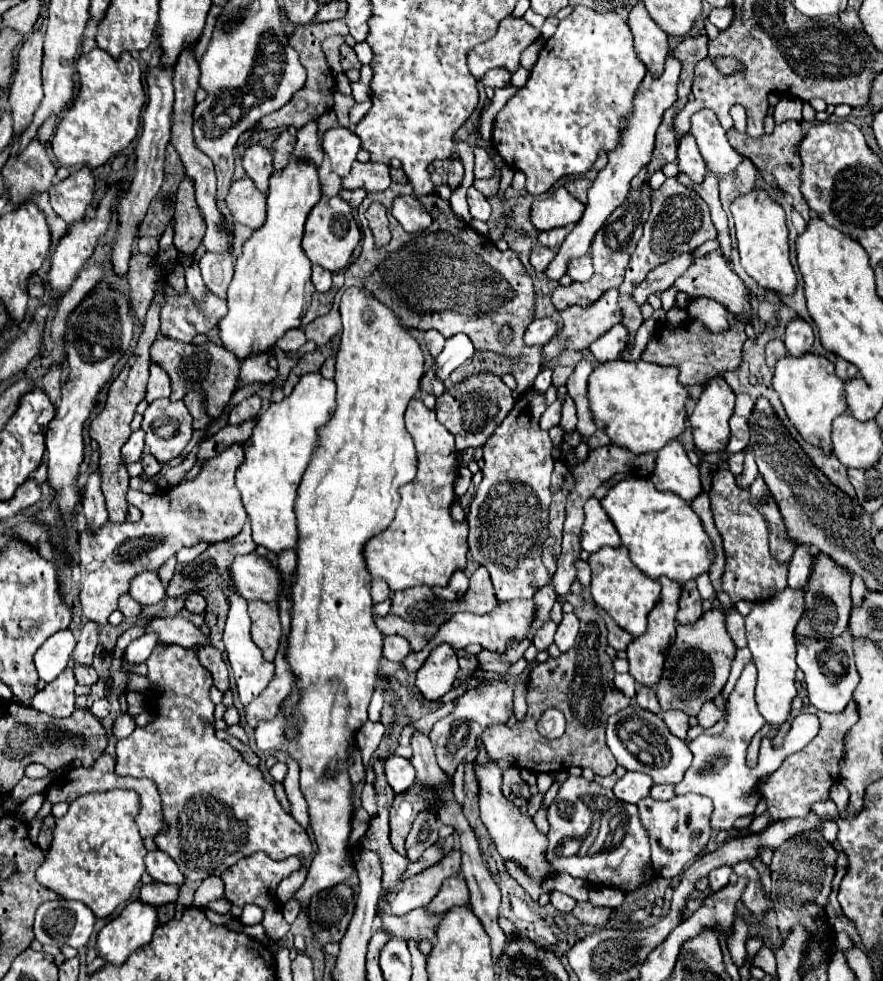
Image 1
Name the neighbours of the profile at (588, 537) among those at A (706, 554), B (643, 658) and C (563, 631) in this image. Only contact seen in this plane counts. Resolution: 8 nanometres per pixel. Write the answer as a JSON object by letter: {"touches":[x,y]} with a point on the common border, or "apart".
{"A":{"touches":[611,521]},"B":"apart","C":"apart"}

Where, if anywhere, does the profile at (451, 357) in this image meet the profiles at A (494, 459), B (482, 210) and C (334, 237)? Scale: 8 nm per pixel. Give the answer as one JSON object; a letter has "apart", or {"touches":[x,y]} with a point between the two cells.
{"A":"apart","B":"apart","C":"apart"}

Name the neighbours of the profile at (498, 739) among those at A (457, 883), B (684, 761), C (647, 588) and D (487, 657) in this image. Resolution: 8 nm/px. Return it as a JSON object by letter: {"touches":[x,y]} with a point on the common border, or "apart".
{"A":"apart","B":{"touches":[605,732]},"C":{"touches":[591,596]},"D":"apart"}

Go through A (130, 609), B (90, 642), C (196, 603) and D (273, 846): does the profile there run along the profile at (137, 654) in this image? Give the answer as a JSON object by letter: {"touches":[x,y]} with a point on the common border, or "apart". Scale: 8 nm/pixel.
{"A":"apart","B":"apart","C":"apart","D":{"touches":[151,653]}}

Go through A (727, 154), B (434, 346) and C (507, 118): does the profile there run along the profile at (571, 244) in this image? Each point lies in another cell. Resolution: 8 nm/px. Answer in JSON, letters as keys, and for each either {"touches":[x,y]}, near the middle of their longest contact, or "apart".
{"A":"apart","B":"apart","C":{"touches":[625,114]}}

